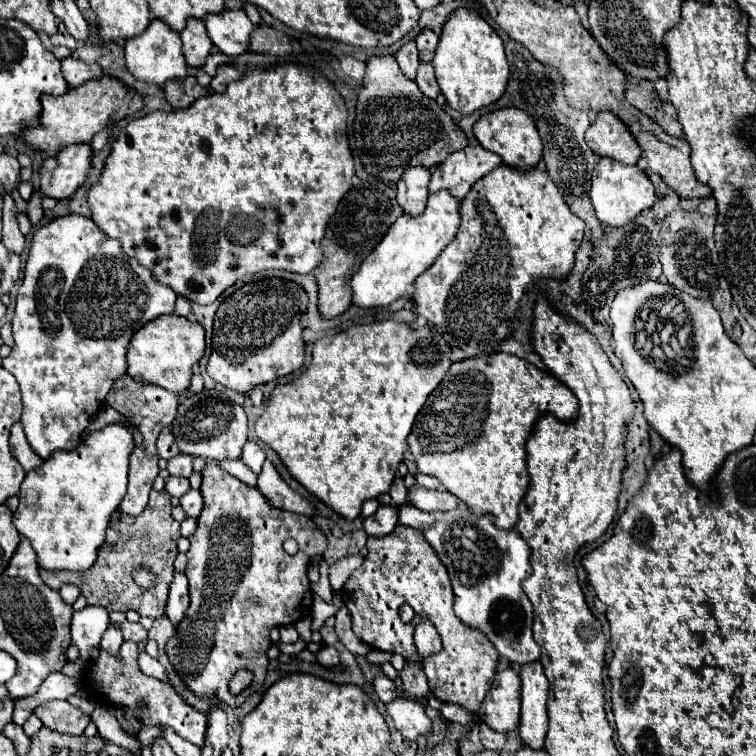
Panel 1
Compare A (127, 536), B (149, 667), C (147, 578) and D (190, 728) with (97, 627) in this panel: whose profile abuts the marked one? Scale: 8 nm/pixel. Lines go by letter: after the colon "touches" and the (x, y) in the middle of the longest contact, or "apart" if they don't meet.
A: touches (100, 605)
B: apart
C: apart
D: touches (96, 657)

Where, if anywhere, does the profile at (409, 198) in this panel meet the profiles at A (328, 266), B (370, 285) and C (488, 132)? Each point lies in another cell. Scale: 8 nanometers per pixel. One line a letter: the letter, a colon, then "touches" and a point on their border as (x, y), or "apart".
A: touches (396, 200)
B: touches (421, 213)
C: apart

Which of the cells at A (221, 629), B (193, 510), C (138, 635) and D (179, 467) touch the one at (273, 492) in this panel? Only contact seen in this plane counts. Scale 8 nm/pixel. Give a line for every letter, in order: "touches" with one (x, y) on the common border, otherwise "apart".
A: touches (281, 508)
B: apart
C: apart
D: apart

